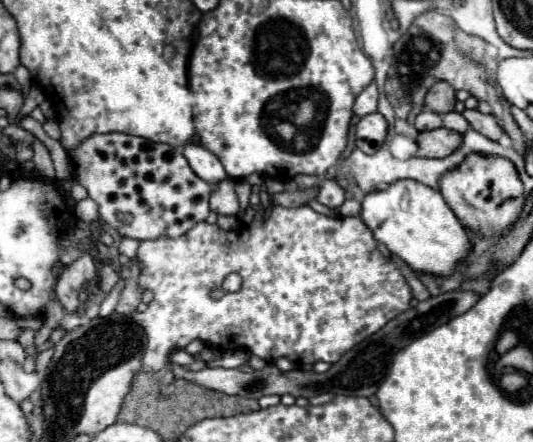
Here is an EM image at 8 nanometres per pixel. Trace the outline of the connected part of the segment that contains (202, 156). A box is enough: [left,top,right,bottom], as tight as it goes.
[183,143,227,183]

